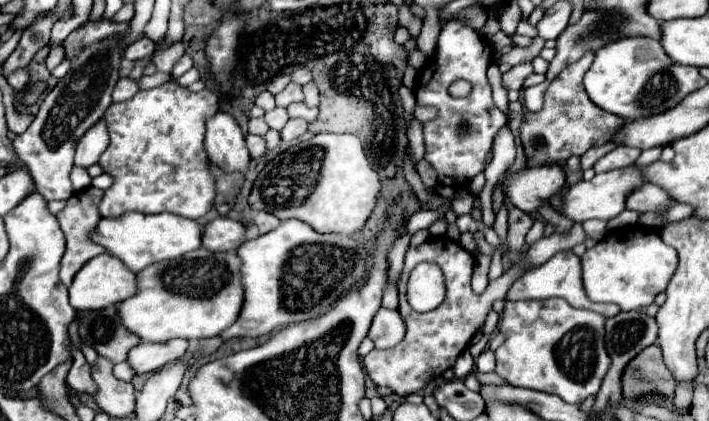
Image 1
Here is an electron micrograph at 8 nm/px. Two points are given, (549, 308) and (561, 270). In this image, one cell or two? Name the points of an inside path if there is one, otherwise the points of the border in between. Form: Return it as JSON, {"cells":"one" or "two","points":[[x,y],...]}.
{"cells":"two","points":[[506,300],[562,298],[572,307],[589,309],[606,318]]}

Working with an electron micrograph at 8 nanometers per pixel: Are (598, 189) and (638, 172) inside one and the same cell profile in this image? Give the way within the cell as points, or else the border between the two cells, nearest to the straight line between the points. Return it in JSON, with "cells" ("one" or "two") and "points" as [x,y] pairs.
{"cells":"one","points":[[618,187]]}

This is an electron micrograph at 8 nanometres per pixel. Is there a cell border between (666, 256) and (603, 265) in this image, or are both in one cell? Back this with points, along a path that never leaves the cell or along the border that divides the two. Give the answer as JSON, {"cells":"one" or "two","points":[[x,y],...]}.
{"cells":"one","points":[[606,270]]}

